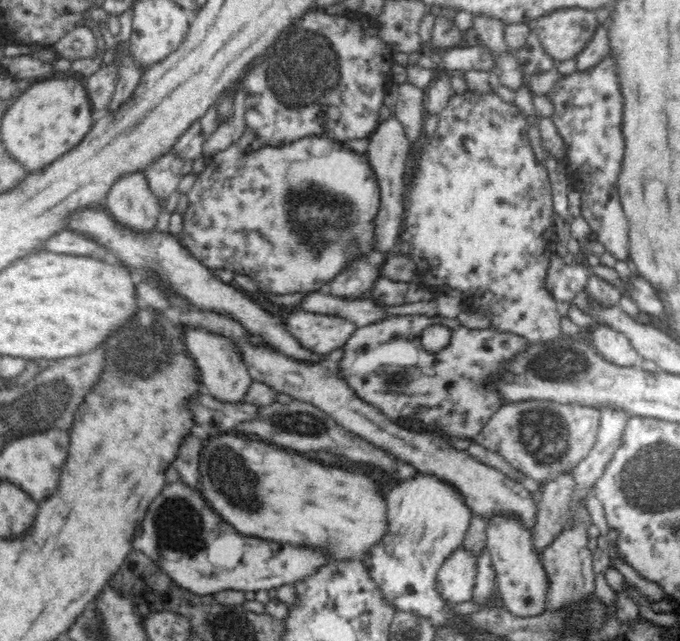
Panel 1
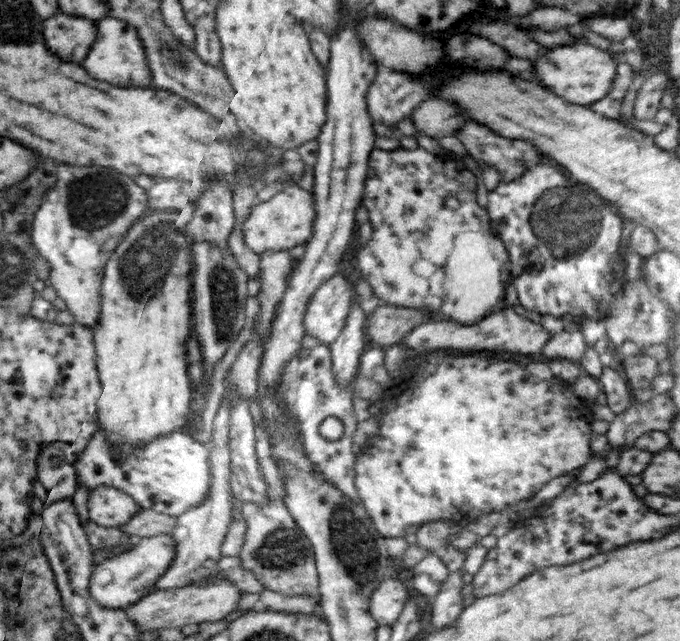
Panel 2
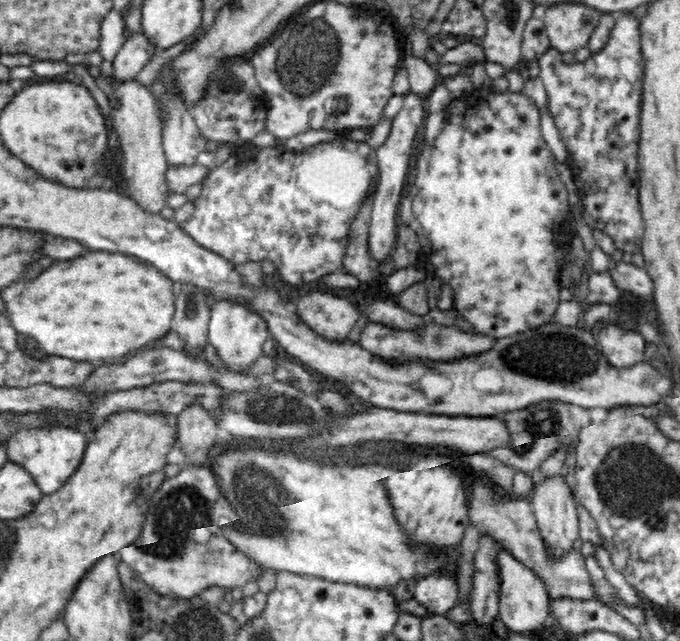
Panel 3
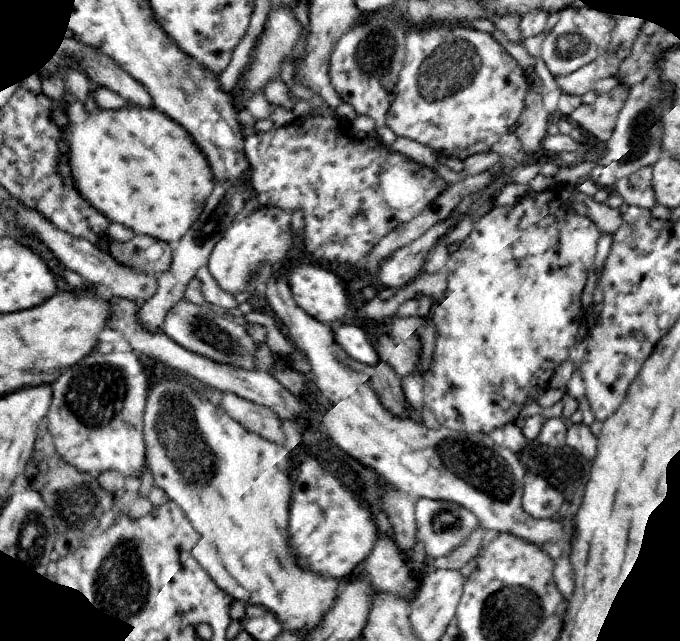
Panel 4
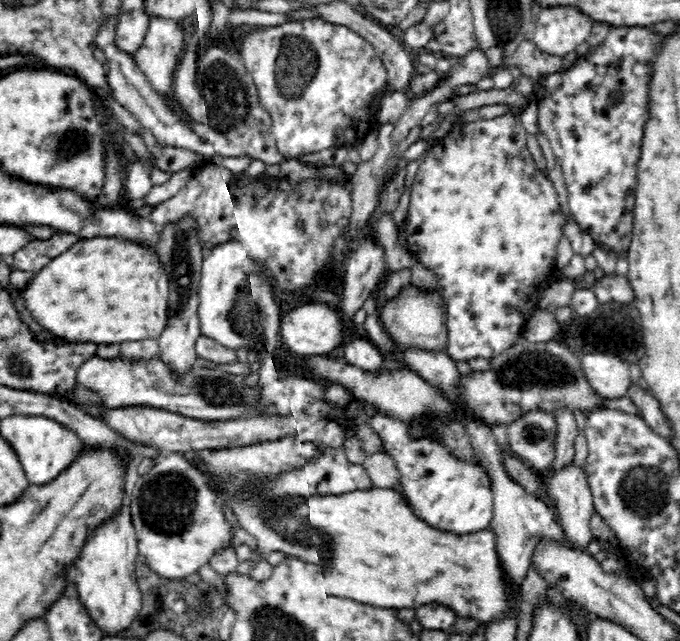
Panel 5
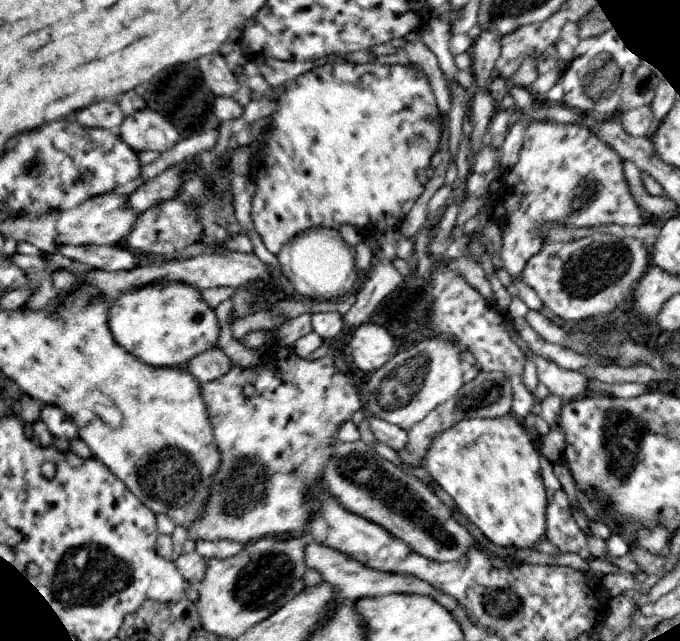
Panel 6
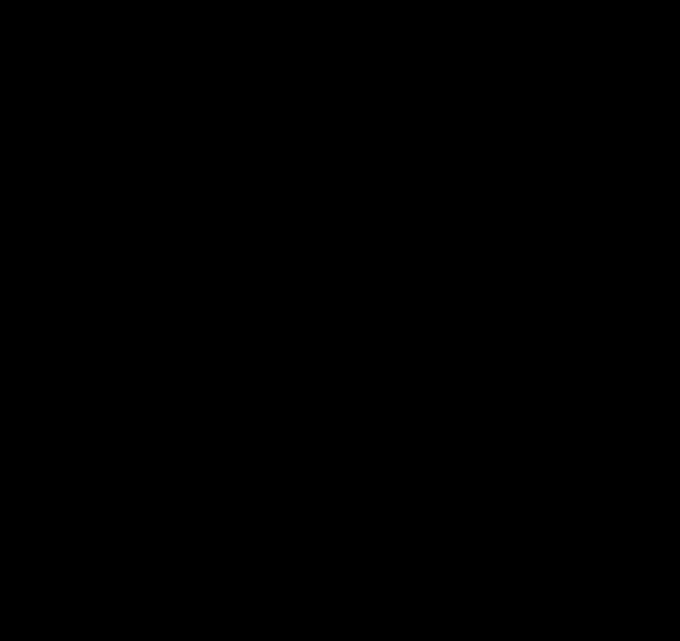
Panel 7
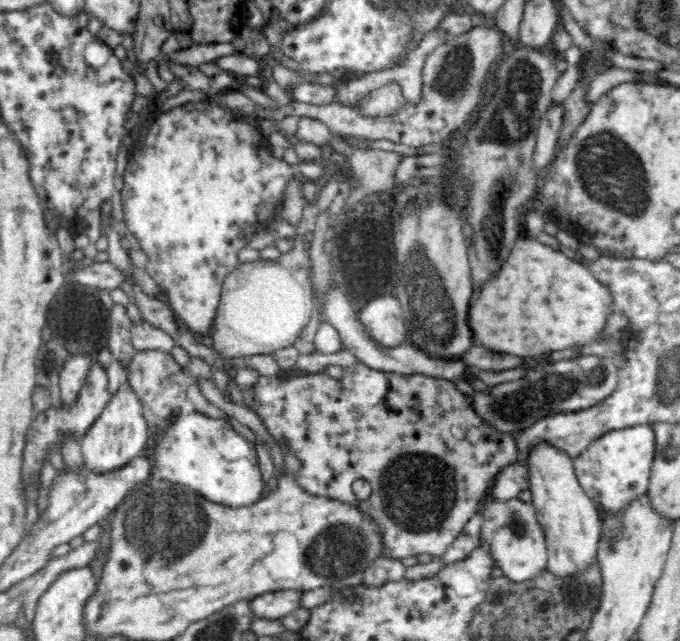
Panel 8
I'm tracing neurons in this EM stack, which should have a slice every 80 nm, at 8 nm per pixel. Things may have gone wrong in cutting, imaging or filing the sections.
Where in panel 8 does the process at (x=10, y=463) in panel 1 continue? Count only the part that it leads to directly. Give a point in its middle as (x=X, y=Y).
(x=615, y=469)

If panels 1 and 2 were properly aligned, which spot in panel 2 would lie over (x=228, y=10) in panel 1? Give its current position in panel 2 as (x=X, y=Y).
(x=608, y=137)

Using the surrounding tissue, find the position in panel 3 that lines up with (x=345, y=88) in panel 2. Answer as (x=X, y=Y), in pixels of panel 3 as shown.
(x=128, y=234)

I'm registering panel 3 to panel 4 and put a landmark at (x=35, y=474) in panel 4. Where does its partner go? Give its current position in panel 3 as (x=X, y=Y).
(x=143, y=623)

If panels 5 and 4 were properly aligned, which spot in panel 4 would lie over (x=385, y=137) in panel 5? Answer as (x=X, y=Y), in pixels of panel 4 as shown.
(x=486, y=168)

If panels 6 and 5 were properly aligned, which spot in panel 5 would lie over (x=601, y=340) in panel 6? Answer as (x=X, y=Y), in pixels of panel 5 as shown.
(x=158, y=103)

